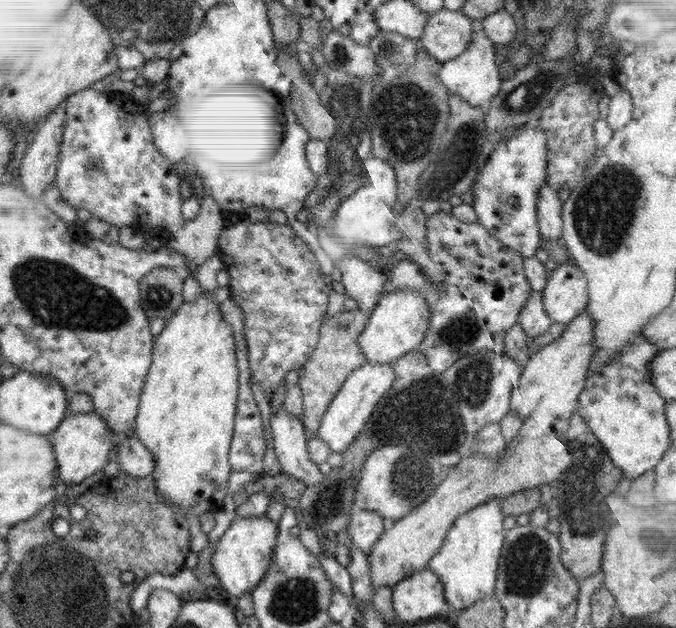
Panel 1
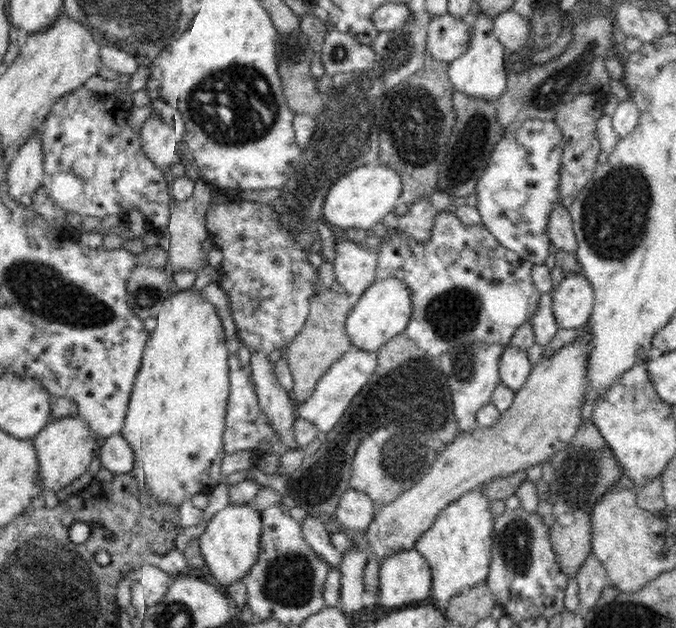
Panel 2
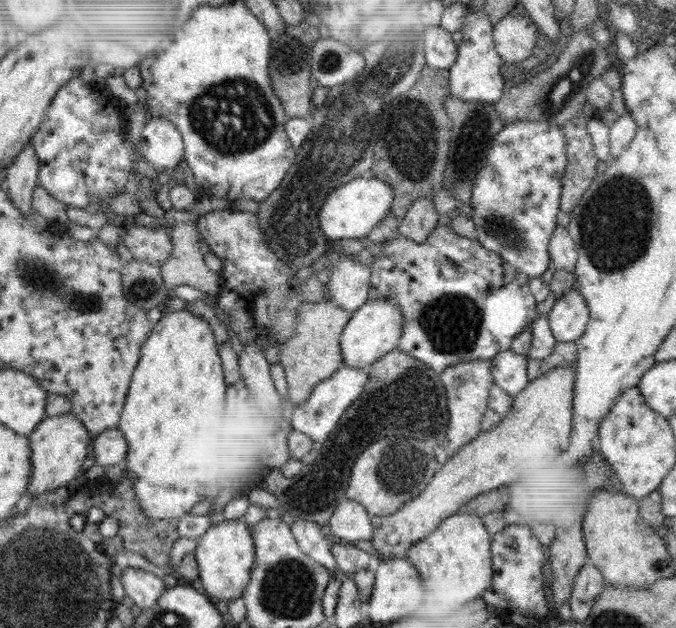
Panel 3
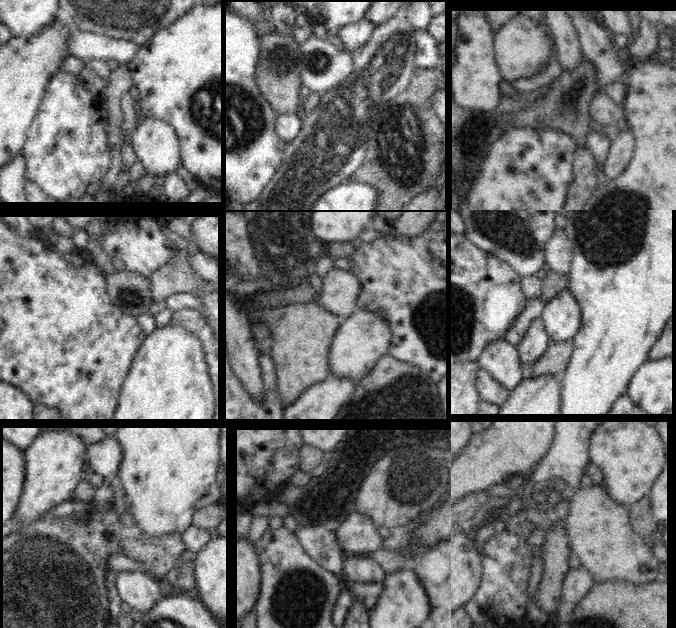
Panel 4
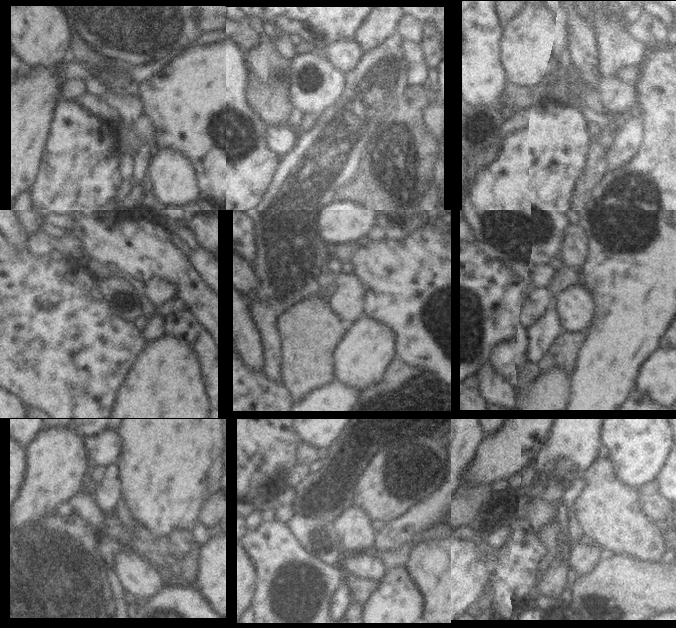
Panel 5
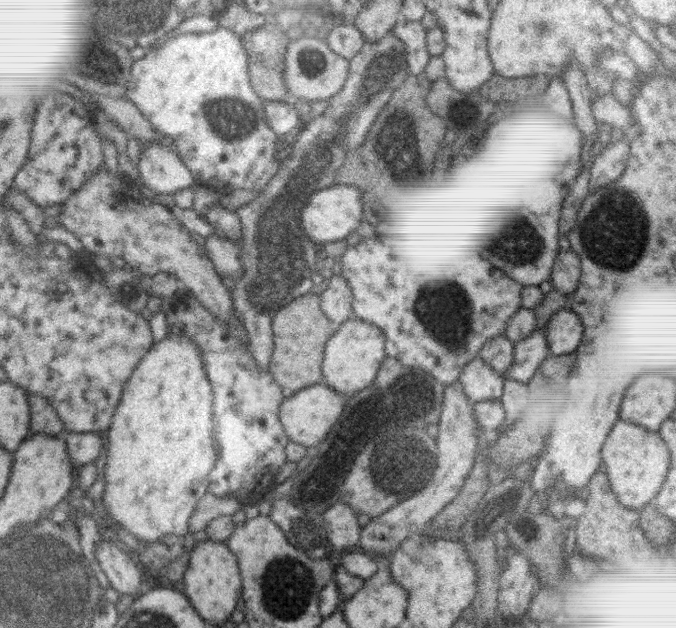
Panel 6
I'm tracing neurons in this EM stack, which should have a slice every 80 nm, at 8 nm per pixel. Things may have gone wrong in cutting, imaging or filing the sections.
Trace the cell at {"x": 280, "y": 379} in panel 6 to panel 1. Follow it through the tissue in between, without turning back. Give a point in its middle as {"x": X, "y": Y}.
{"x": 339, "y": 353}

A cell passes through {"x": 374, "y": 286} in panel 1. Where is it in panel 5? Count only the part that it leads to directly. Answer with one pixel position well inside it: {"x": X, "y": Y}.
{"x": 349, "y": 301}

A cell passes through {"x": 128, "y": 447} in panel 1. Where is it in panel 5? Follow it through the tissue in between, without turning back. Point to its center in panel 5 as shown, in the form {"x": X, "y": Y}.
{"x": 103, "y": 449}

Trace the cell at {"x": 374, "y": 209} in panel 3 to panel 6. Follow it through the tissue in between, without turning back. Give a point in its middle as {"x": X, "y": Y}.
{"x": 333, "y": 213}

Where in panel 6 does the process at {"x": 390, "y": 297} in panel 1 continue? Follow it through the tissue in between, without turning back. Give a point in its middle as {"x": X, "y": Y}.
{"x": 354, "y": 354}

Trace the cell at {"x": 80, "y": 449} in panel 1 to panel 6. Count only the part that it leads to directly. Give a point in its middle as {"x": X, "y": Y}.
{"x": 41, "y": 477}

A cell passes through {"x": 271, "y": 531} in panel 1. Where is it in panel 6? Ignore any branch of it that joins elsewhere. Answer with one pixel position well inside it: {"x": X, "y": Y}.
{"x": 213, "y": 582}

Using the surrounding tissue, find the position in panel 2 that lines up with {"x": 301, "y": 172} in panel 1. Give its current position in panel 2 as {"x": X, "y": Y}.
{"x": 294, "y": 152}

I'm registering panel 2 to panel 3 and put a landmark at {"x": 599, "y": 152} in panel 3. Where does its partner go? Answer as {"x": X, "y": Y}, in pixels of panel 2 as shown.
{"x": 600, "y": 143}

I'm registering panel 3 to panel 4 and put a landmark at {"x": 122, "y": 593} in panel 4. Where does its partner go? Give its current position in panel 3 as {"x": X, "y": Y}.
{"x": 120, "y": 584}

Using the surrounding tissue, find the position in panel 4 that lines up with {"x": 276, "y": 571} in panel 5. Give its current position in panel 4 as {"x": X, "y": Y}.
{"x": 277, "y": 577}

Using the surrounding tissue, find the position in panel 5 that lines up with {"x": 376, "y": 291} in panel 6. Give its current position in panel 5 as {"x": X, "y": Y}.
{"x": 383, "y": 294}

